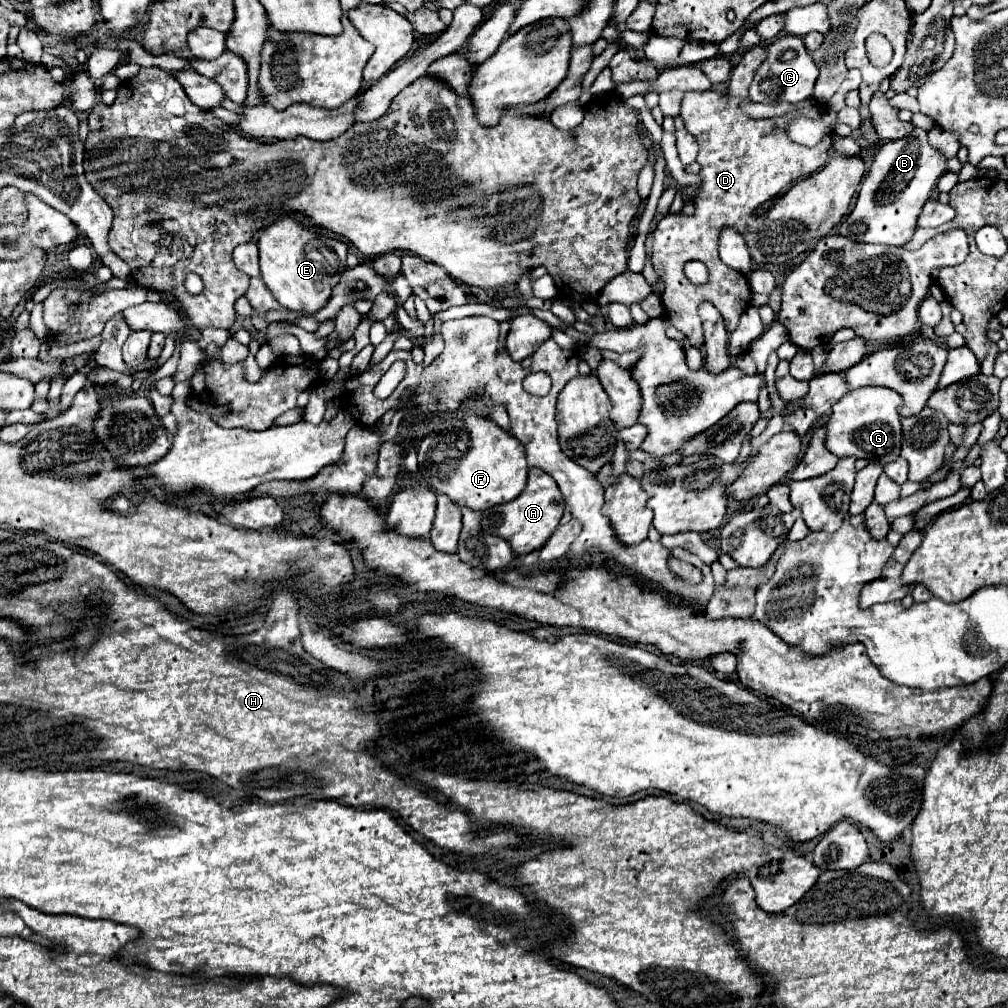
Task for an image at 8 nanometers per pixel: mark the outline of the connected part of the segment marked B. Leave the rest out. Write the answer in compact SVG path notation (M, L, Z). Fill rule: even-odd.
M917 131L919 137L915 137L913 133L905 139L883 143L875 151L869 175L861 183L855 211L851 211L839 227L839 233L843 237L857 243L883 243L897 247L911 241L917 227L917 217L929 197L929 191L947 171L947 159L927 143L927 131ZM857 223L865 223L865 231L859 231Z

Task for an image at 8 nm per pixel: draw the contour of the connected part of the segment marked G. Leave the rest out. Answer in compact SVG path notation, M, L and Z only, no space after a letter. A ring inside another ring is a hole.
M859 387L849 391L831 407L831 417L825 425L827 449L837 457L859 457L867 461L879 461L881 465L895 461L901 449L901 417L897 407L901 397L887 387Z

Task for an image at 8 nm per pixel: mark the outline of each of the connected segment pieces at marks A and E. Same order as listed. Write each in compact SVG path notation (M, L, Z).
M529 469L527 487L517 499L483 511L483 531L503 537L517 555L527 555L535 549L541 549L549 541L563 517L563 511L563 495L555 479L541 469Z
M283 217L257 235L261 279L273 297L291 311L317 313L331 297L343 269L347 269L347 245L341 241L319 241L315 233L305 229L297 219Z

